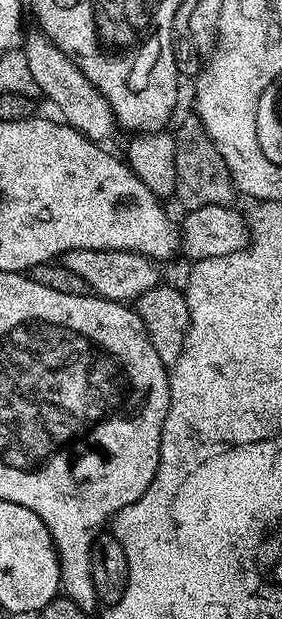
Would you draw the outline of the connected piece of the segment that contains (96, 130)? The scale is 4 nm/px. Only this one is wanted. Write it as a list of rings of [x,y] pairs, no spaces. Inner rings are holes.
[[[38,29],[28,30],[21,44],[21,50],[25,61],[29,61],[29,73],[33,73],[33,81],[37,81],[39,95],[47,98],[57,110],[60,111],[62,122],[77,129],[87,139],[103,145],[108,141],[114,131],[117,131],[115,114],[109,105],[109,101],[96,87],[77,69],[77,65],[53,41]]]

